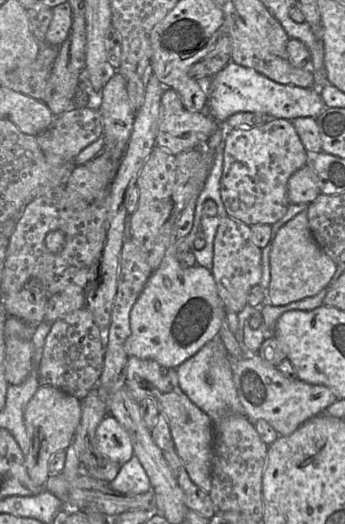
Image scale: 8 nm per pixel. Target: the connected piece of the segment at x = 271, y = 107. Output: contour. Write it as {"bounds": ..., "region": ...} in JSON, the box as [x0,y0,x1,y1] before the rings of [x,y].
{"bounds":[205,63,326,123],"region":[[[228,63],[222,70],[206,82],[208,104],[205,112],[219,123],[225,123],[233,114],[251,112],[293,121],[300,117],[319,116],[326,108],[317,88],[301,88],[294,85],[279,84],[256,70]]]}

